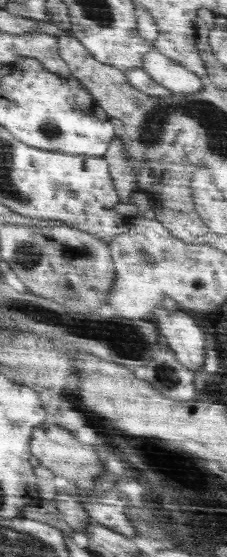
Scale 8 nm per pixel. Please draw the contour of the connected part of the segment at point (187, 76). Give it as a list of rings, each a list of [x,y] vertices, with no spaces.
[[[158,51],[148,52],[141,67],[153,80],[173,93],[198,93],[203,89],[204,80],[201,77]]]

